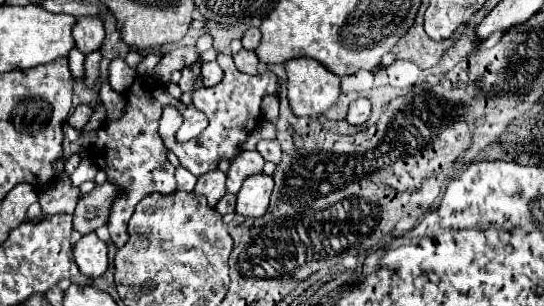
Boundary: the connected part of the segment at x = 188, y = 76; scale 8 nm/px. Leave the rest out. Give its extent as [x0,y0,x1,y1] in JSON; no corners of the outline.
[180,67,198,93]

